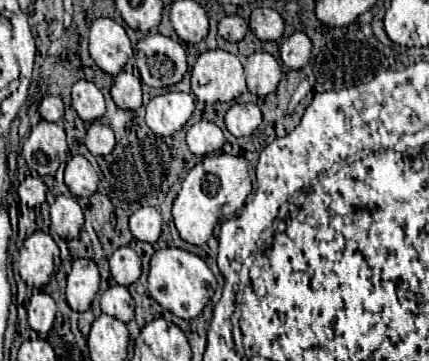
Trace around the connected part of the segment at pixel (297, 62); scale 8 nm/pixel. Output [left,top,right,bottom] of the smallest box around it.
[281,31,311,69]

